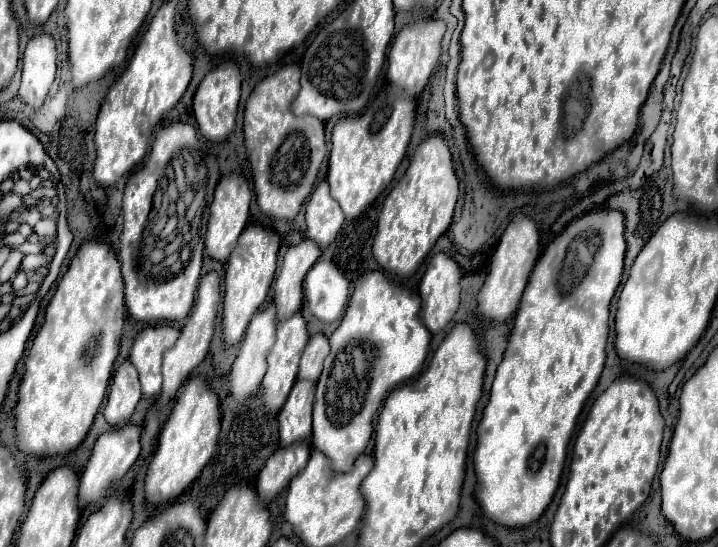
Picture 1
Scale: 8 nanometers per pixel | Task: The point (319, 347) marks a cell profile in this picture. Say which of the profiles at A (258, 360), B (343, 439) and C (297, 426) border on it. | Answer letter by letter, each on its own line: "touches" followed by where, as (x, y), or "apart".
A: apart
B: touches (325, 359)
C: touches (306, 379)

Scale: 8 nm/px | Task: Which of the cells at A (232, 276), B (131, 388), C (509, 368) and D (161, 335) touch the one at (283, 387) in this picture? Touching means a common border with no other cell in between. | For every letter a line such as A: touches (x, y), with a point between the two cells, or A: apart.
A: apart
B: apart
C: apart
D: apart

